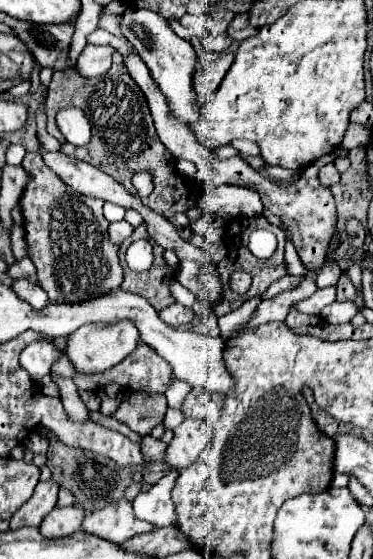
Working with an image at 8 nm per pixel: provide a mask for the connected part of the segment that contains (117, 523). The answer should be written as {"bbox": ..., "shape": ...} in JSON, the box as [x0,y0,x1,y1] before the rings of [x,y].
{"bbox":[83,497,155,543],"shape":[[[125,497],[101,511],[89,513],[83,521],[83,531],[109,539],[113,543],[125,543],[129,537],[149,533],[151,529],[155,529],[155,525],[137,519],[131,501],[125,501]]]}

